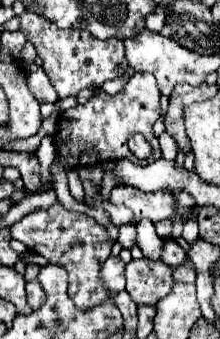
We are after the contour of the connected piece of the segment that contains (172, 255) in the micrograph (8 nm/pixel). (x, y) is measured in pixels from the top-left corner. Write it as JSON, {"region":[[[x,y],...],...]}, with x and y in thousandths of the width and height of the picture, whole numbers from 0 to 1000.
{"region":[[[759,705],[732,770],[759,776],[768,788],[814,788],[814,782],[832,782],[832,776],[841,776],[841,740],[832,740],[832,729],[823,729],[814,717]]]}

